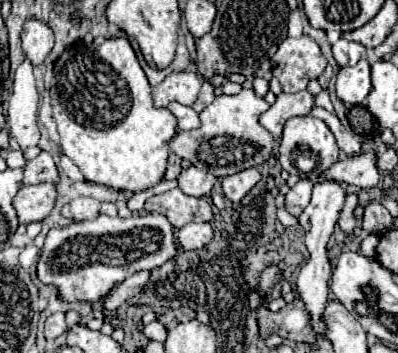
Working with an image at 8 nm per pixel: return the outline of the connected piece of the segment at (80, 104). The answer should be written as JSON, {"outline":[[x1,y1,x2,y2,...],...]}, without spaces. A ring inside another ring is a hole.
{"outline":[[111,38,95,48,81,48,81,42,77,44,77,48,75,44,67,48,53,68,51,104,53,118,57,122,57,130,61,136,63,154,71,158,75,166,79,166,87,182,103,184,117,192,141,192,157,186,165,178,169,140,177,134,177,120,167,108,153,106,151,86,127,38],[105,110,113,116,113,122,103,120,101,124,99,120]]}

